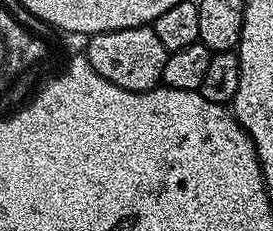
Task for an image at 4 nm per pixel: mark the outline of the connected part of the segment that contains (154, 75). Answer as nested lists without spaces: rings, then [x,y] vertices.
[[[153,25],[92,34],[87,42],[90,43],[84,50],[84,57],[90,61],[92,68],[96,68],[96,72],[100,72],[100,76],[104,76],[104,80],[112,80],[112,84],[132,92],[152,90],[161,83],[168,51],[164,44],[160,44]]]

